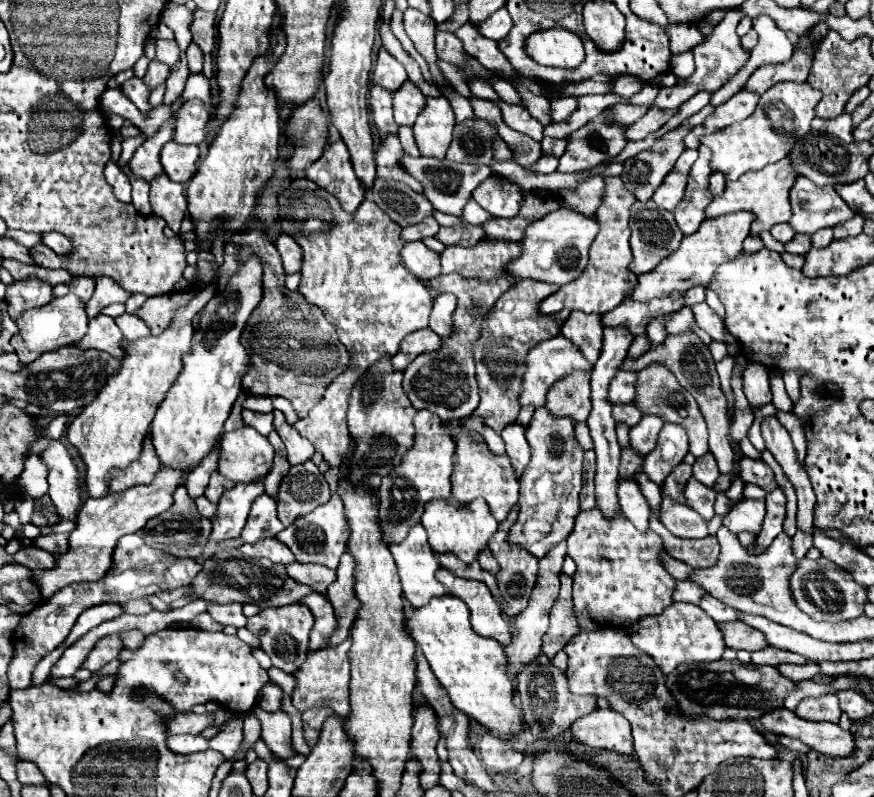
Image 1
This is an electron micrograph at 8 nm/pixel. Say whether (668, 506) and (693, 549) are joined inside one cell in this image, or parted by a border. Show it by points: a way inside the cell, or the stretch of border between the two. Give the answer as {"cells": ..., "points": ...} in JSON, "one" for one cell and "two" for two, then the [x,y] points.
{"cells":"two","points":[[659,517],[662,524],[664,524],[664,526],[675,537],[681,539],[702,539],[706,538],[706,536],[709,536]]}

